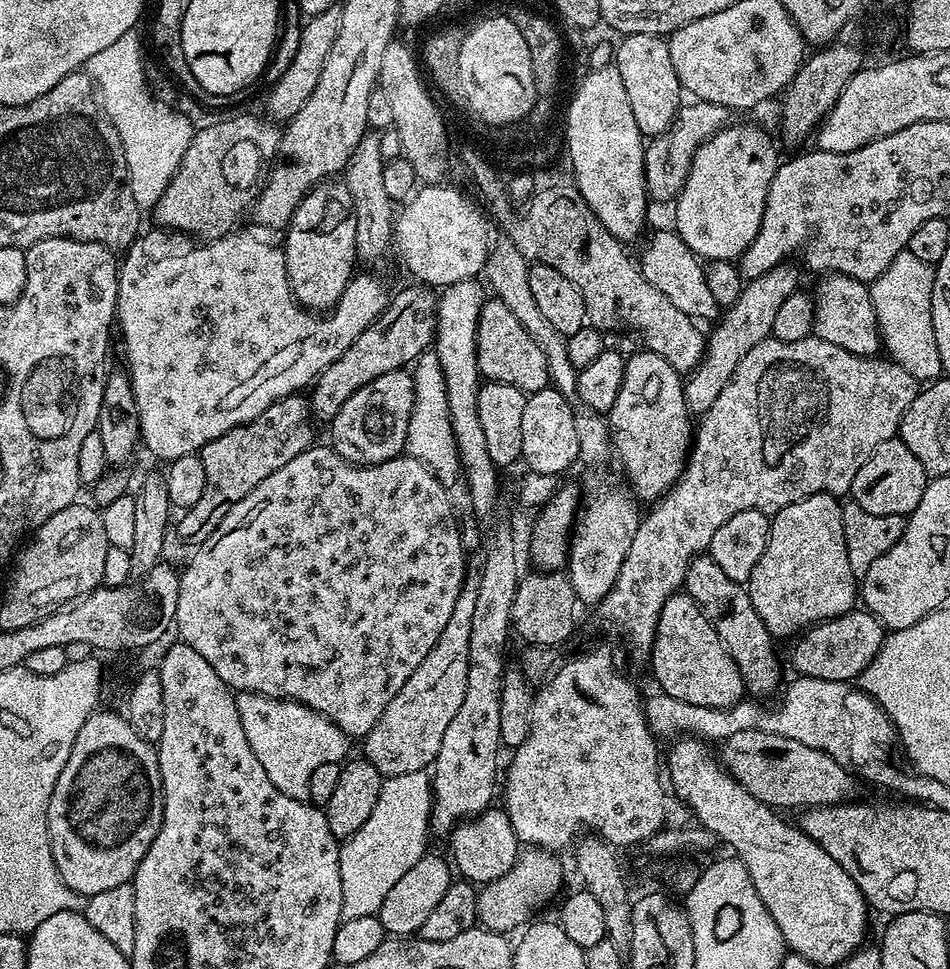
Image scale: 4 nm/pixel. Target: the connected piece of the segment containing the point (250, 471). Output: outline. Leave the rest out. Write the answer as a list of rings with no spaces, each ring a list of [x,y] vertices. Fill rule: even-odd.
[[[293,394],[266,406],[258,418],[242,426],[234,426],[234,430],[226,430],[222,438],[214,438],[214,442],[200,449],[198,455],[206,470],[206,490],[202,490],[202,498],[198,498],[194,506],[183,509],[181,516],[184,517],[174,524],[174,531],[183,538],[185,545],[195,546],[210,538],[210,534],[218,530],[218,522],[222,522],[228,511],[242,502],[258,482],[266,482],[274,470],[282,470],[286,462],[313,447],[314,420],[306,407],[305,397],[304,400],[302,397]]]

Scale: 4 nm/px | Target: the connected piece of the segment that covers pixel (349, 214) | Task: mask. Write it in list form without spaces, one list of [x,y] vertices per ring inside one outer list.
[[[321,182],[298,202],[283,233],[282,247],[292,293],[303,308],[331,310],[346,290],[354,275],[352,267],[358,264],[355,225],[354,202],[342,182]]]

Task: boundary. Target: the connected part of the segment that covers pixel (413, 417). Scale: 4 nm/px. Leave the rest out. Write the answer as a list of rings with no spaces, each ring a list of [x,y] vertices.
[[[435,350],[423,352],[418,361],[420,373],[415,373],[416,397],[414,410],[410,414],[410,426],[406,430],[404,443],[407,455],[413,456],[442,486],[449,490],[455,489],[456,479],[462,476],[458,446],[454,442],[454,430],[450,426],[450,406],[446,398],[446,378],[442,374],[442,362],[438,362]]]

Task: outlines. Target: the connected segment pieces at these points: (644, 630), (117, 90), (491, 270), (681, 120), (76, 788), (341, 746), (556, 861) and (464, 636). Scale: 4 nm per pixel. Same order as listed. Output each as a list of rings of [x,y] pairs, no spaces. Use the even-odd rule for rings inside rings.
[[[809,334],[798,341],[780,341],[773,338],[763,340],[758,342],[758,346],[754,346],[754,350],[750,350],[750,354],[746,354],[746,358],[742,358],[742,362],[738,362],[738,370],[734,370],[730,382],[726,382],[726,386],[722,390],[722,394],[718,394],[714,406],[710,406],[710,410],[699,417],[684,472],[679,480],[649,507],[652,509],[643,513],[638,530],[634,534],[634,542],[630,542],[630,550],[626,550],[626,562],[622,562],[622,570],[618,570],[618,578],[614,582],[610,594],[606,594],[606,598],[601,600],[598,605],[601,618],[624,639],[622,641],[623,647],[630,653],[631,659],[633,656],[636,660],[647,661],[651,657],[652,643],[656,637],[656,627],[658,626],[658,618],[662,614],[662,606],[666,606],[668,599],[683,589],[686,570],[690,566],[690,562],[696,556],[707,553],[710,538],[714,538],[714,534],[729,518],[734,518],[734,514],[738,514],[742,510],[758,510],[759,512],[775,514],[781,512],[786,506],[814,494],[828,492],[831,496],[840,498],[843,497],[843,492],[844,495],[851,493],[854,478],[858,475],[858,470],[862,470],[862,466],[868,461],[870,454],[874,454],[874,450],[878,450],[878,446],[882,446],[882,442],[893,439],[899,433],[902,418],[906,414],[910,402],[914,402],[918,391],[918,381],[910,374],[906,374],[906,370],[902,370],[902,366],[892,363],[891,359],[888,358],[880,359],[859,356],[850,350],[842,350],[842,346],[834,346],[834,342],[826,342],[815,334]]]
[[[135,31],[122,34],[118,42],[98,50],[89,58],[86,71],[92,77],[102,105],[102,111],[122,138],[122,150],[126,154],[128,188],[134,202],[141,210],[155,209],[162,190],[174,178],[174,174],[186,154],[186,146],[192,141],[193,127],[171,103],[163,104],[152,97],[148,80],[144,77],[144,52]]]
[[[500,238],[497,244],[495,241],[488,253],[488,261],[484,263],[482,276],[491,295],[506,302],[506,306],[510,306],[514,318],[518,318],[518,322],[522,322],[522,326],[526,326],[526,330],[534,338],[534,342],[538,342],[538,346],[546,354],[551,387],[557,388],[568,400],[575,401],[577,399],[578,378],[576,373],[578,369],[574,366],[568,353],[568,337],[558,334],[558,330],[554,330],[553,324],[544,317],[542,310],[538,310],[538,301],[534,299],[534,294],[530,290],[530,262],[522,254],[522,250],[518,250],[518,246],[511,244],[507,238]]]
[[[705,100],[688,102],[677,112],[674,122],[662,134],[651,137],[644,150],[644,177],[649,197],[653,201],[675,201],[684,189],[690,166],[694,162],[694,154],[720,128],[730,120],[729,109],[711,104]],[[692,103],[692,104],[688,104]]]
[[[93,712],[78,730],[78,738],[74,738],[70,758],[66,758],[66,766],[62,766],[58,782],[54,782],[48,803],[48,837],[58,874],[67,879],[70,890],[85,898],[129,883],[162,826],[163,809],[157,749],[143,740],[121,713]]]
[[[241,692],[236,696],[236,705],[250,750],[254,750],[270,782],[274,782],[274,786],[278,786],[278,790],[290,798],[307,801],[310,774],[314,774],[314,770],[323,764],[340,764],[349,755],[348,735],[320,712],[296,700],[272,700],[256,692]]]
[[[525,847],[517,855],[514,866],[510,866],[510,870],[502,874],[502,878],[483,885],[477,891],[476,919],[479,927],[489,928],[491,932],[501,934],[512,934],[512,931],[515,933],[523,929],[551,896],[561,895],[560,887],[564,884],[564,868],[560,865],[560,859],[559,855],[547,852],[544,848]]]
[[[472,570],[465,575],[458,602],[454,602],[454,614],[450,614],[450,622],[446,622],[446,630],[442,630],[434,650],[422,658],[422,666],[418,666],[418,670],[406,678],[406,686],[394,694],[382,718],[378,718],[376,725],[363,737],[363,759],[370,761],[381,777],[414,774],[435,765],[442,737],[446,735],[446,726],[450,726],[454,714],[458,714],[458,706],[462,706],[462,698],[466,698],[470,630],[478,599],[479,581],[479,571]]]

